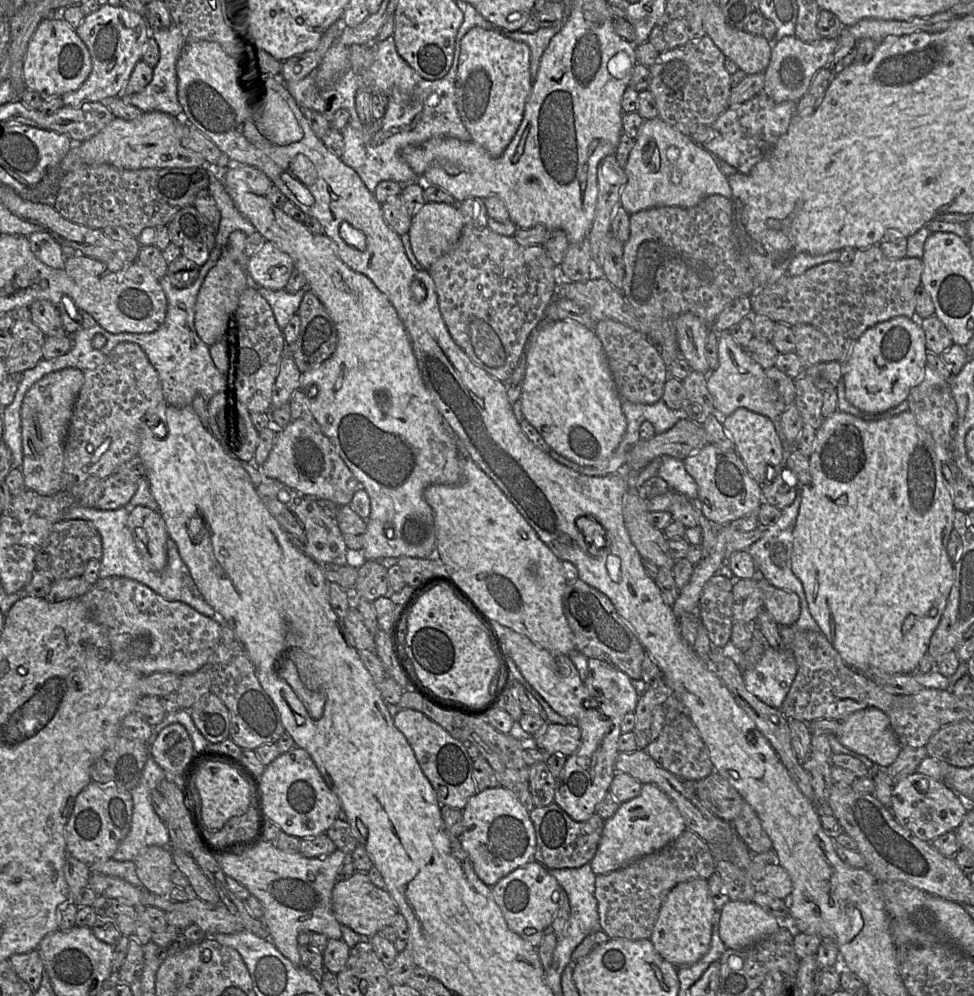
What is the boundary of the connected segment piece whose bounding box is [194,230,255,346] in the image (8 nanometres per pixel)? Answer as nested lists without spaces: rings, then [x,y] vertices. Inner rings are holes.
[[[240,230],[230,234],[228,241],[222,248],[217,263],[207,272],[197,294],[194,309],[194,327],[199,338],[208,346],[218,341],[227,329],[238,307],[240,294],[247,287],[255,287],[246,262],[245,248],[247,237]]]

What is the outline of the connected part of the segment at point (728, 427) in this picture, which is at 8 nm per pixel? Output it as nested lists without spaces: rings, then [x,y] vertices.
[[[738,408],[726,417],[722,417],[722,426],[735,445],[735,452],[744,463],[750,477],[761,487],[764,484],[767,467],[784,468],[784,451],[773,423],[766,416],[744,408]]]

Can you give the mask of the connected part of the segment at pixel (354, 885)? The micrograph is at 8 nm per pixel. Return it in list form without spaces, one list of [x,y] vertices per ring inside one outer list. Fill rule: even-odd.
[[[356,871],[349,879],[337,881],[332,891],[332,904],[334,915],[341,925],[366,937],[379,933],[386,926],[392,926],[395,916],[399,913],[390,893],[374,885],[368,873],[361,871]]]

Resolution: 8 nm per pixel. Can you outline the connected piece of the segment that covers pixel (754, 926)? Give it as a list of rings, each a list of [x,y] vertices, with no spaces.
[[[730,900],[721,910],[719,936],[727,949],[743,950],[777,932],[781,924],[753,901]]]

